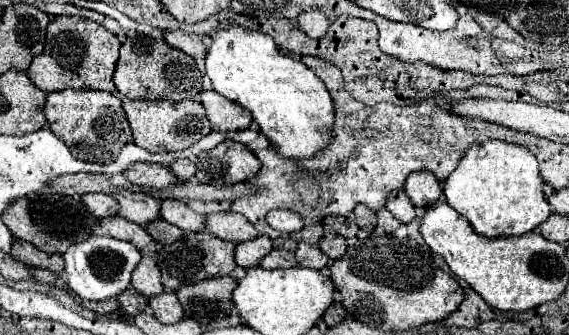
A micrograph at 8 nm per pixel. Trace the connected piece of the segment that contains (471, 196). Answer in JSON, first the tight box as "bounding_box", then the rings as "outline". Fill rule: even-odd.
{"bounding_box":[445,140,553,238],"outline":[[[489,140],[471,146],[463,162],[449,174],[445,180],[445,198],[477,234],[485,238],[507,238],[531,232],[549,218],[553,210],[543,196],[543,184],[537,158],[527,148]]]}

